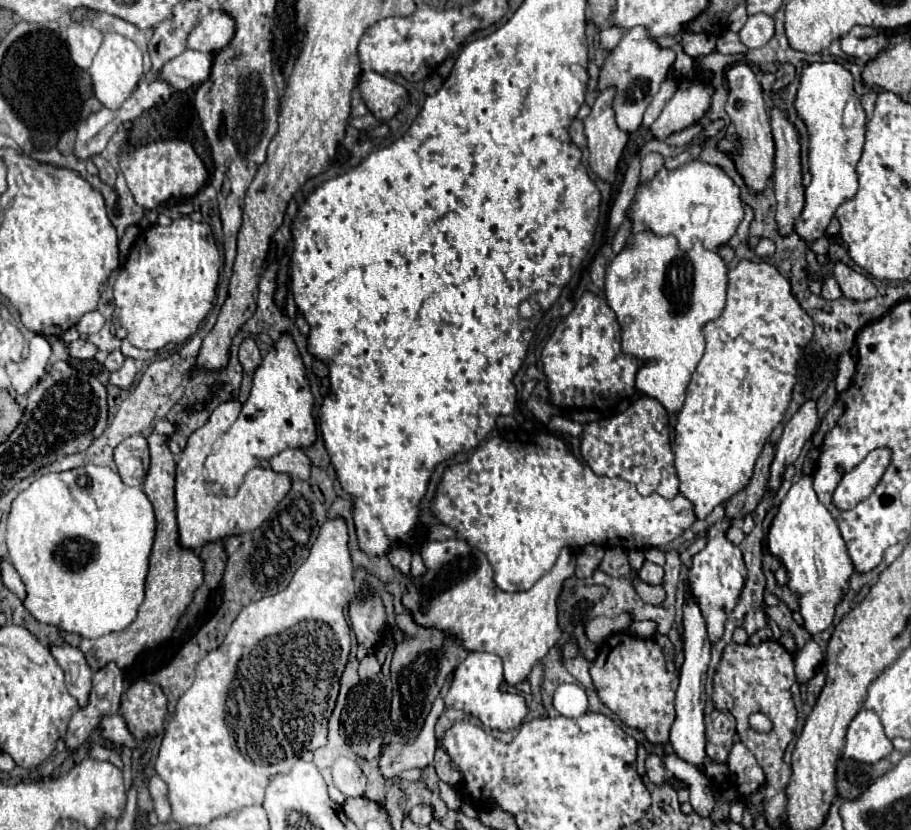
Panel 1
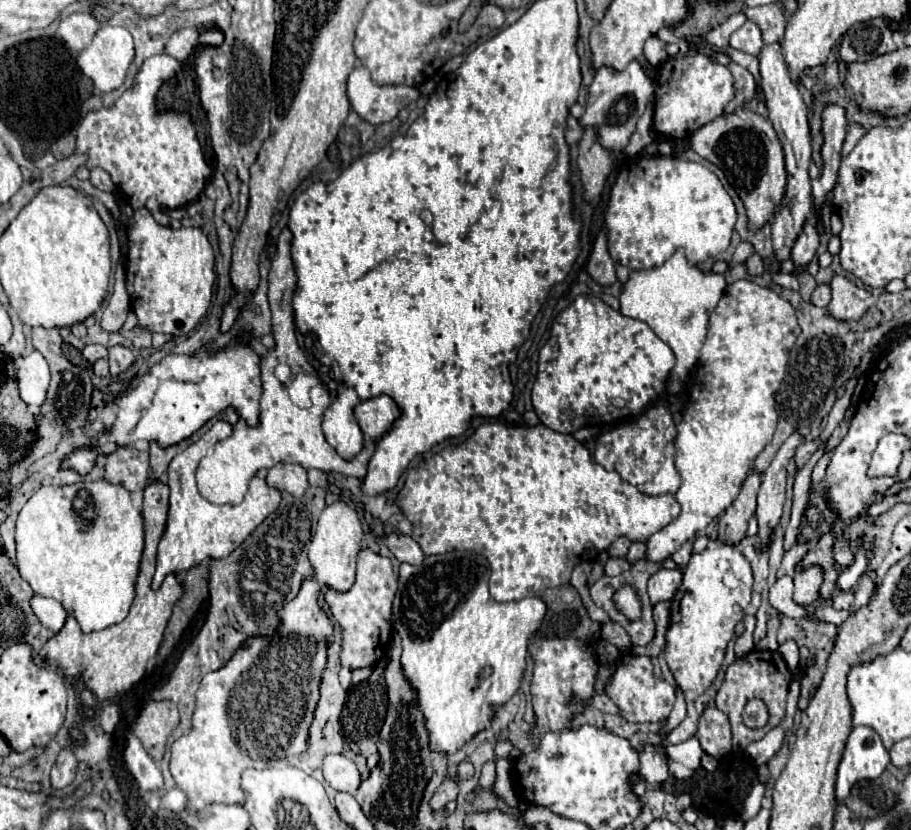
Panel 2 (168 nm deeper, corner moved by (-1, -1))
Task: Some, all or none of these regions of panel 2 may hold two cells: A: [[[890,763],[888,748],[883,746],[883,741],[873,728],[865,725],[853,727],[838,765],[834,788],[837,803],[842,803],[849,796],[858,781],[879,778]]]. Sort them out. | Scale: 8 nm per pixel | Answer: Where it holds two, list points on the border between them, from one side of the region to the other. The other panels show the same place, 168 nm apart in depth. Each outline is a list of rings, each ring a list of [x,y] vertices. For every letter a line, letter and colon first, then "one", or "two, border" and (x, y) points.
A: one

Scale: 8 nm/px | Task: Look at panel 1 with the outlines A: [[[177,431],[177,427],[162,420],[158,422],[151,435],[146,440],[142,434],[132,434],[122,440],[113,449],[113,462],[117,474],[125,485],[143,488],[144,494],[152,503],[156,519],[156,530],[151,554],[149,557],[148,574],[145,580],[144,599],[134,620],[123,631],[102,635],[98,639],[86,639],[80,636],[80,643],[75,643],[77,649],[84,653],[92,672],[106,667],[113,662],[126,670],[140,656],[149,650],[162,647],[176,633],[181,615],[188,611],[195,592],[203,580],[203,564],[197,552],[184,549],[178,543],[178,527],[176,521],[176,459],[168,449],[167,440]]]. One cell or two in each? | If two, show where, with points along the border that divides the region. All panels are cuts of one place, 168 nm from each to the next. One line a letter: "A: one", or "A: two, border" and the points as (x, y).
A: two, border (147, 440), (150, 460), (141, 486)

